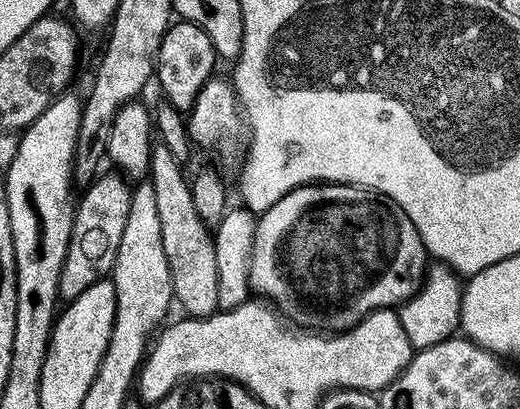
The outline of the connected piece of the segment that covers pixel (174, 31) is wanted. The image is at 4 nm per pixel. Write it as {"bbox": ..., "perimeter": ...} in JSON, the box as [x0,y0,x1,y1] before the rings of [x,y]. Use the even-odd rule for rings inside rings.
{"bbox":[154,19,217,115],"perimeter":[[[182,19],[171,23],[161,39],[154,69],[154,76],[163,88],[165,101],[183,115],[190,114],[191,108],[197,103],[197,95],[201,95],[205,83],[212,80],[215,61],[217,54],[213,43],[209,43],[209,35],[205,35],[201,27]]]}

